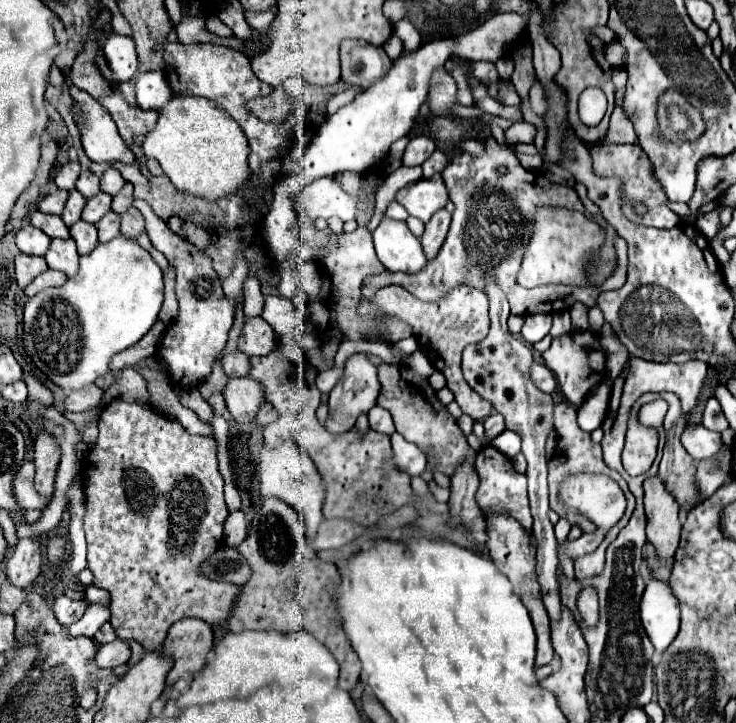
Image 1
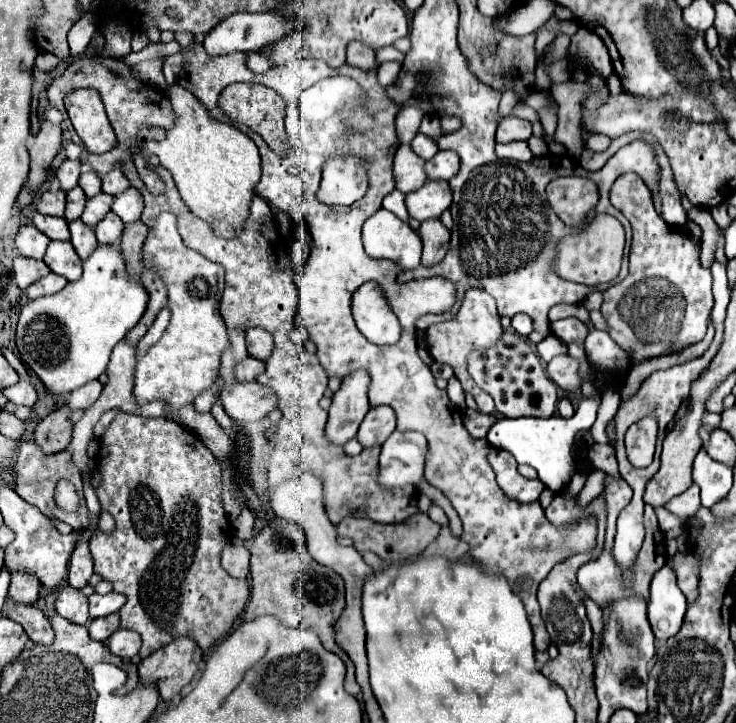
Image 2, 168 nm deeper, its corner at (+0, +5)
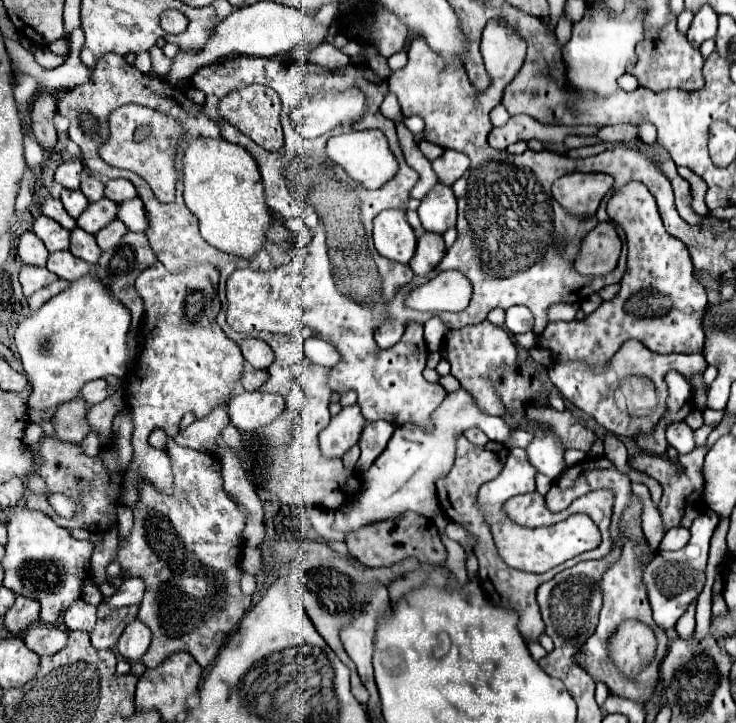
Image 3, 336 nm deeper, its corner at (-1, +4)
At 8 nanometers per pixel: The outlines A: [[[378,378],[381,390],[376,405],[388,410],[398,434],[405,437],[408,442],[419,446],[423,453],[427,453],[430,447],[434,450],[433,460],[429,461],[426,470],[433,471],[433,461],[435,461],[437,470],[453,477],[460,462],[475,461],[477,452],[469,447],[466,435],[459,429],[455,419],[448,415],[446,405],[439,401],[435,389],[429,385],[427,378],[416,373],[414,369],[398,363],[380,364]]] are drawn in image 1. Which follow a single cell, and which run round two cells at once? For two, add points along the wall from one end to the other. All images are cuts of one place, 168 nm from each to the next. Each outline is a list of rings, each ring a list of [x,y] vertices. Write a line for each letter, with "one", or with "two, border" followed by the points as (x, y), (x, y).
A: one

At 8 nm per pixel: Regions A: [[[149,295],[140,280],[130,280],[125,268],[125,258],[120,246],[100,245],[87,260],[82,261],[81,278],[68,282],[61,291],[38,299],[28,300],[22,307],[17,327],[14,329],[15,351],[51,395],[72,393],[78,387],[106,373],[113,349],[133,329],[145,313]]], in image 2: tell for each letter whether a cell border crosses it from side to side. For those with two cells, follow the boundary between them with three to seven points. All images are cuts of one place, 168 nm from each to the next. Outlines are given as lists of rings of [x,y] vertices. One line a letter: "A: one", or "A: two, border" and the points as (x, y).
A: one

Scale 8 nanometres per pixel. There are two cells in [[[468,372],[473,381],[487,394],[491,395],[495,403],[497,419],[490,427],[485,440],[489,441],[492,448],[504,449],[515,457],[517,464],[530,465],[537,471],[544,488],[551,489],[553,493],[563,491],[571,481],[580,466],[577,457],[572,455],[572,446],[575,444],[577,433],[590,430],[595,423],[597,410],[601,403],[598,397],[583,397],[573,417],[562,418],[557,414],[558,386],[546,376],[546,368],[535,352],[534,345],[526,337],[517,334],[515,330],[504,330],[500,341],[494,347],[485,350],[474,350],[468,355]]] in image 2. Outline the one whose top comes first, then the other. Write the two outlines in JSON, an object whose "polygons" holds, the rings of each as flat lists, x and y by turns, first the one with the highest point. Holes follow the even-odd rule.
{"polygons":[[[504,330,500,341,494,347,485,350,474,350,468,355,468,372,473,381,487,394,491,395,495,403,495,414,508,418,551,418,557,414,558,386,546,376,546,368,535,352,534,345,526,337,517,334,515,330]],[[583,397,573,417,562,418,555,414,551,418,508,418,497,415,495,424,490,427,485,440,489,441,492,448,504,449,515,457,517,464,530,465,537,471,544,488,551,489,553,493,563,491,571,481,580,466,577,457,572,455,572,446,575,444,577,433,590,430,595,423,597,410,601,403,598,397]]]}

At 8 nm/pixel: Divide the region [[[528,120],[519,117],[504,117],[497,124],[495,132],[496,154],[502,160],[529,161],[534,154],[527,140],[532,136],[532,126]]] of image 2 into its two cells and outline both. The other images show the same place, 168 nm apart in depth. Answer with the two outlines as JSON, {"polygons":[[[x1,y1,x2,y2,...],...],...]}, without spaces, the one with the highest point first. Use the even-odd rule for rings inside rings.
{"polygons":[[[504,117,497,124,495,132,496,144,510,143,510,141,527,141,532,136,532,126,528,120,519,117]],[[510,141,510,143,496,144,496,154,502,160,529,161,534,154,527,143,527,141]]]}

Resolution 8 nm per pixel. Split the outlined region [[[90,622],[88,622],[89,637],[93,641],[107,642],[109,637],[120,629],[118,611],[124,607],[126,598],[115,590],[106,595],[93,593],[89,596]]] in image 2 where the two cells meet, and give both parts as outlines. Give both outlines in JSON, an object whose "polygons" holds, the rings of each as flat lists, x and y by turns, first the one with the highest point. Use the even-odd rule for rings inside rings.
{"polygons":[[[113,590,106,595,95,592,89,596,88,602,90,619,95,619,96,617,105,617,120,611,126,603,126,598,123,594,116,593,116,591]],[[118,612,105,617,96,617,88,622,89,637,93,641,107,642,109,637,120,629,120,616]]]}

